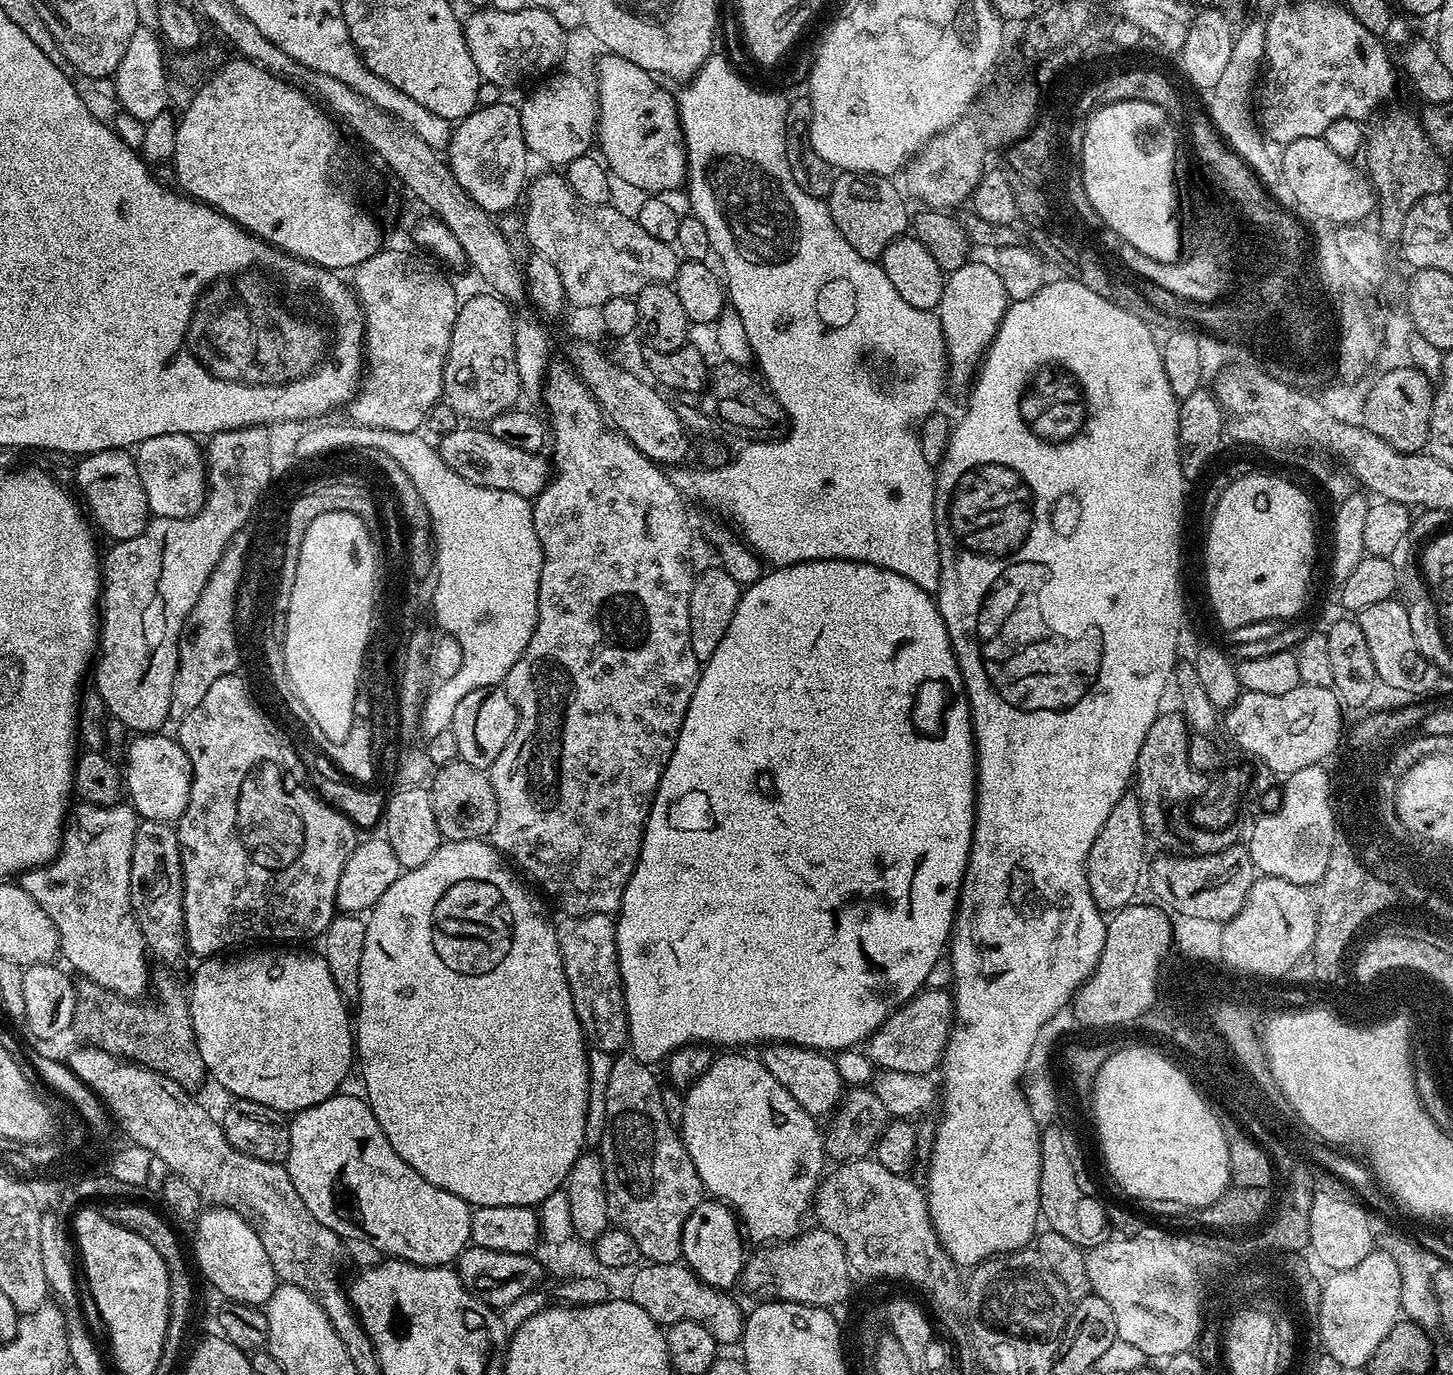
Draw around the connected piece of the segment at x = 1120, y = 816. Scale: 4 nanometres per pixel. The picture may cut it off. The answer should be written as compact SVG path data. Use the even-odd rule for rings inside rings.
M1126 794L1110 810L1110 818L1102 822L1098 838L1088 851L1088 885L1094 902L1105 914L1111 914L1117 908L1125 908L1137 899L1136 891L1140 888L1140 871L1145 871L1144 840L1146 833L1142 822L1140 799L1134 794Z

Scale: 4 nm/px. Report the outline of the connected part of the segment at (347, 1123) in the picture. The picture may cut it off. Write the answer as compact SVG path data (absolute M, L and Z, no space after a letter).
M344 1095L331 1096L326 1102L318 1102L318 1106L295 1113L288 1125L290 1154L286 1167L294 1190L298 1190L298 1198L306 1202L306 1210L310 1210L322 1226L334 1230L342 1238L354 1235L357 1228L378 1251L384 1252L380 1254L385 1257L427 1268L456 1262L472 1239L473 1209L458 1198L458 1194L450 1194L450 1190L426 1182L418 1170L398 1158L394 1146L390 1146L390 1138L386 1138L382 1126L378 1126L378 1118L374 1118L367 1099Z

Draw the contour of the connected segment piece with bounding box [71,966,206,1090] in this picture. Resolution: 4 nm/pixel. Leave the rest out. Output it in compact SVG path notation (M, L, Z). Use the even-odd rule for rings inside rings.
M157 967L154 972L156 1000L144 1004L140 1000L128 1000L114 994L94 982L81 979L76 984L76 1005L74 1006L71 1031L81 1036L85 1045L101 1048L110 1054L164 1072L166 1078L178 1082L182 1087L196 1090L206 1080L206 1069L192 1025L190 996L180 985L175 971Z

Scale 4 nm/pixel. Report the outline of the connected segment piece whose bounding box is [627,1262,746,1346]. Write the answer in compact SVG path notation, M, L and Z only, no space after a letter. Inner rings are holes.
M648 1262L637 1267L632 1274L627 1295L635 1304L642 1306L642 1310L646 1310L646 1314L650 1314L650 1318L654 1318L656 1324L667 1326L683 1320L693 1320L706 1326L706 1330L710 1330L710 1334L720 1346L734 1343L743 1337L746 1312L741 1308L739 1299L735 1295L728 1296L732 1294L727 1291L709 1288L683 1263Z

